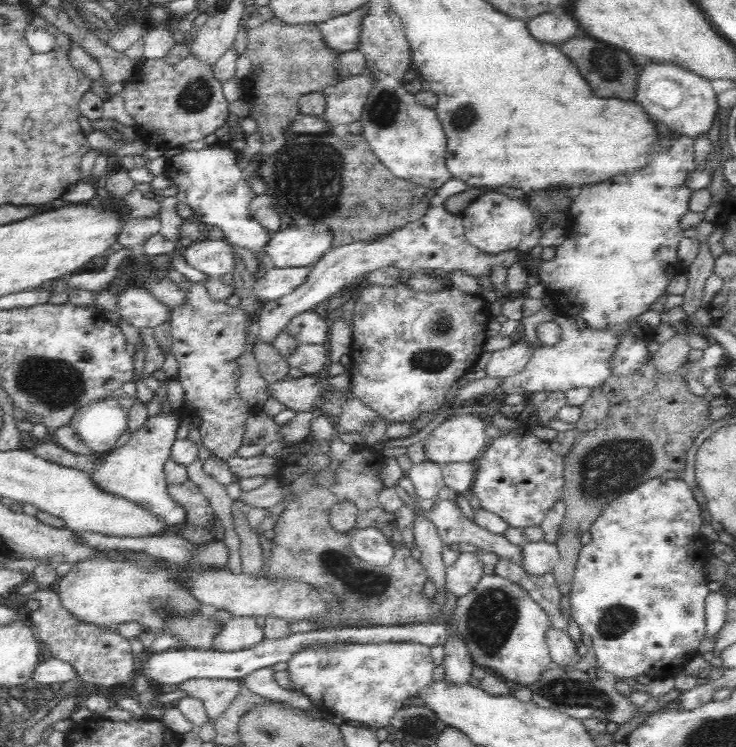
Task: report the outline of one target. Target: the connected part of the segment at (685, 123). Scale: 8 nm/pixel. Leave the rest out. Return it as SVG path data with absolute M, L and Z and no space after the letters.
M648 62L638 77L634 101L653 121L662 122L674 135L686 136L691 140L708 136L720 108L716 91L709 80L672 63Z

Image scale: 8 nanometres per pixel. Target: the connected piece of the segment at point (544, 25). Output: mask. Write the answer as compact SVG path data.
M539 14L527 21L527 27L534 38L552 45L562 44L581 32L578 21L568 14Z

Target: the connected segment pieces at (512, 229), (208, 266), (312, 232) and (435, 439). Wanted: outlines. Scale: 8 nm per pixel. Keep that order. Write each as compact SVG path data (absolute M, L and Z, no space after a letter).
M494 191L484 192L476 197L459 216L462 217L464 236L468 242L488 254L516 249L520 240L528 236L537 224L534 210L527 202Z
M225 238L200 240L184 252L184 258L192 268L217 278L235 271L238 256L236 249Z
M308 224L308 226L292 226L280 229L270 237L265 254L270 256L276 268L308 266L318 262L333 247L333 234L325 224Z
M460 414L444 422L442 426L434 429L424 440L423 447L426 459L443 466L453 462L470 462L475 464L476 458L486 449L489 438L485 428L488 422L475 418L471 414Z

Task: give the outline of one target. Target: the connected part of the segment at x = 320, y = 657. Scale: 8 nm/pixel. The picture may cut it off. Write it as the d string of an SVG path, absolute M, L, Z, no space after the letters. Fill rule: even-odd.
M318 642L318 644L308 644L300 648L296 654L292 654L286 660L288 667L286 672L290 676L288 688L286 691L296 691L300 695L312 701L313 706L318 707L324 700L324 706L330 710L333 715L340 714L343 720L358 720L373 730L386 727L390 718L394 716L397 710L402 708L402 702L410 696L417 694L425 689L432 680L432 670L434 670L434 661L432 661L431 650L429 646L421 642Z

